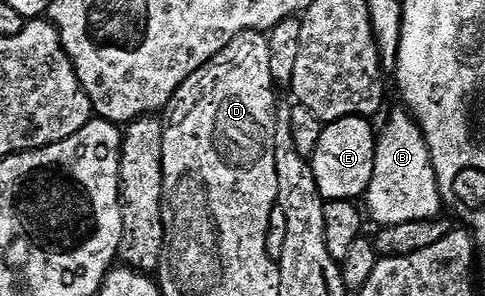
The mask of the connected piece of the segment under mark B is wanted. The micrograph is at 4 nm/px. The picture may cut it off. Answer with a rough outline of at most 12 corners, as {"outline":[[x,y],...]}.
{"outline":[[398,108],[377,134],[366,213],[380,227],[440,213],[431,150]]}

